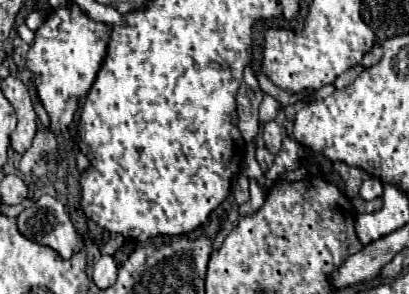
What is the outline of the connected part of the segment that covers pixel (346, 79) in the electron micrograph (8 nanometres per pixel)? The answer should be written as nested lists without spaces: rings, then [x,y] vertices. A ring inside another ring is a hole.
[[[353,66],[353,68],[349,68],[347,72],[343,72],[343,74],[333,82],[335,88],[345,88],[345,86],[349,86],[361,72],[363,72],[363,66]]]

